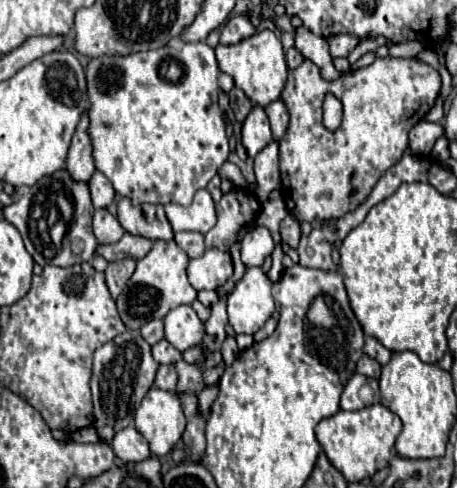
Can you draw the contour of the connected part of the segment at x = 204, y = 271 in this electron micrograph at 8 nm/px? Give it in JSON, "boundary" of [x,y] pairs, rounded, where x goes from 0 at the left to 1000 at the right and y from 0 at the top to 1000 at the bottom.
{"boundary":[[[462,508],[444,525],[427,529],[409,545],[414,578],[427,594],[470,594],[510,561],[505,520]]]}

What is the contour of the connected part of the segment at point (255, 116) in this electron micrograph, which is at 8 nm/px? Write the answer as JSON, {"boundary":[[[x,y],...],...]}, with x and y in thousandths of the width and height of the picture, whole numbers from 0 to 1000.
{"boundary":[[[558,217],[545,230],[545,238],[536,242],[532,270],[527,270],[527,291],[532,291],[545,324],[554,324],[567,307],[575,307],[593,287],[597,287],[597,275],[589,262],[584,234],[571,217]]]}

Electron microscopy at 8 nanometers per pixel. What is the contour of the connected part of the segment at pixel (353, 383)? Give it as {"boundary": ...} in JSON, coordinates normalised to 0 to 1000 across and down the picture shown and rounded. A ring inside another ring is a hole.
{"boundary":[[[777,766],[777,770],[759,783],[759,791],[755,791],[751,807],[746,807],[746,836],[751,836],[751,840],[786,840],[786,836],[799,832],[799,828],[790,824],[790,816],[786,816],[786,795],[790,795],[799,783],[803,783],[803,775],[799,775],[799,770],[786,770],[786,766]]]}

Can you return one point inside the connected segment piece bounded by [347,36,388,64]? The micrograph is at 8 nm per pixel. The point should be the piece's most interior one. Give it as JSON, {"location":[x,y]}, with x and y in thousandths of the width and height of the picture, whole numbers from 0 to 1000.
{"location":[801,94]}

